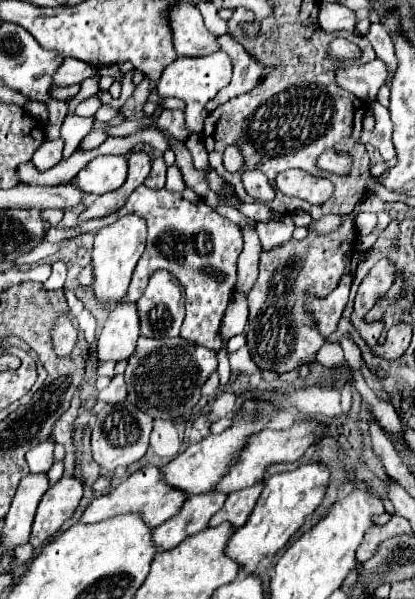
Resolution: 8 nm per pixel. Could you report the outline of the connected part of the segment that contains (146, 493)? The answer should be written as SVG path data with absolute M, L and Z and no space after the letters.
M145 466L141 470L137 470L135 474L131 474L125 482L117 484L115 488L111 488L107 494L101 494L99 498L95 498L85 512L81 514L79 522L81 524L95 524L101 520L107 520L111 516L119 516L119 514L139 514L143 516L143 522L149 528L157 528L163 520L169 520L173 514L177 514L183 506L183 500L187 496L181 490L173 490L171 486L165 486L159 478L159 468L155 466Z

